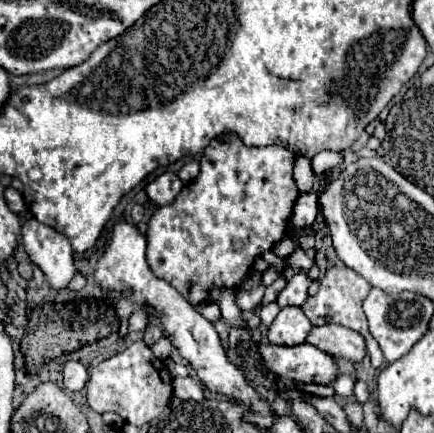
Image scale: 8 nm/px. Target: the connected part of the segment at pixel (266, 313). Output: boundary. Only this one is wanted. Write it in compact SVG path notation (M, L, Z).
M271 302L271 304L267 304L267 306L263 306L261 308L261 322L265 324L265 326L269 326L273 320L275 320L275 316L277 316L277 312L279 312L281 308L277 306L277 302Z

